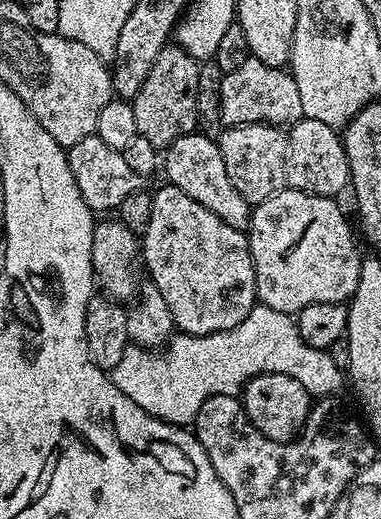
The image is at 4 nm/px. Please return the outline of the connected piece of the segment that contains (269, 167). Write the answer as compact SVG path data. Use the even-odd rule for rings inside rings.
M242 123L238 127L228 127L225 128L221 132L222 136L217 136L216 142L218 144L218 148L220 149L220 153L224 157L224 169L228 169L228 177L232 181L232 185L236 185L236 189L240 193L240 197L244 197L244 201L251 205L257 205L259 203L263 203L264 201L268 201L268 197L272 197L275 195L277 191L285 191L287 190L286 185L286 140L287 136L283 134L281 130L277 127L270 127L266 123Z

